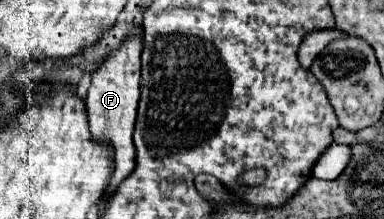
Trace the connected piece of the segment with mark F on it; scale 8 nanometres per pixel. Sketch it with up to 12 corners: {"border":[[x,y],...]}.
{"border":[[126,39],[92,75],[94,141],[114,149],[104,195],[136,169],[132,141],[142,41]]}

